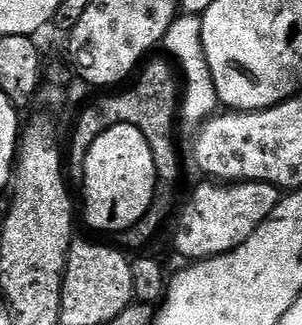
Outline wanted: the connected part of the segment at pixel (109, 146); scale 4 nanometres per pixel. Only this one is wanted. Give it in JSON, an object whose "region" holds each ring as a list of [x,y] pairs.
{"region":[[[132,125],[109,127],[89,147],[83,161],[83,213],[95,229],[118,235],[146,215],[155,197],[153,151]]]}

